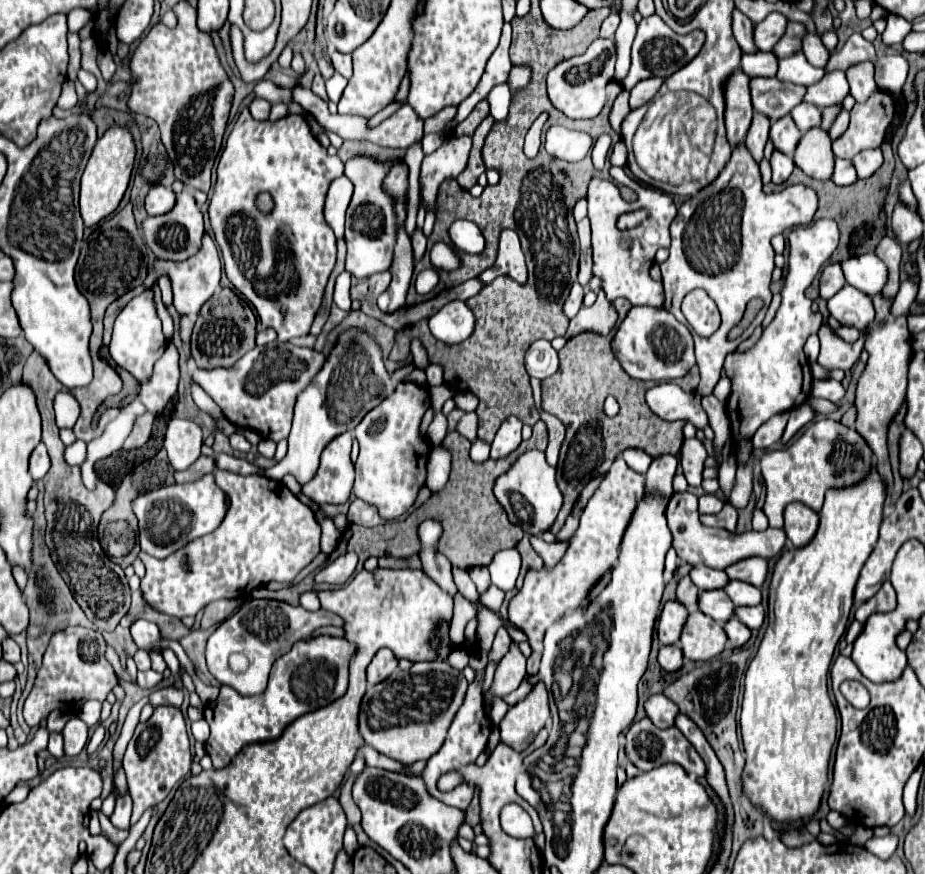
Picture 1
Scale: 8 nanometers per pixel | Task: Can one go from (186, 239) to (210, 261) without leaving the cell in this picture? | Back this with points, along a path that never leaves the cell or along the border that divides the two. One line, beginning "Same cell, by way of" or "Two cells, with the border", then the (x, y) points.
Two cells, with the border (158, 261), (184, 261), (188, 258), (191, 258), (192, 256), (195, 256), (199, 252), (199, 249), (202, 247), (202, 240), (206, 233)

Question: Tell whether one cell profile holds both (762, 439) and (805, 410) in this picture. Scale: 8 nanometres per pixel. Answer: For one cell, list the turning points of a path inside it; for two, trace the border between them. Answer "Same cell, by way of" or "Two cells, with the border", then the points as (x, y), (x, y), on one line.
Two cells, with the border (780, 444), (787, 424), (787, 419), (789, 419), (789, 412)

